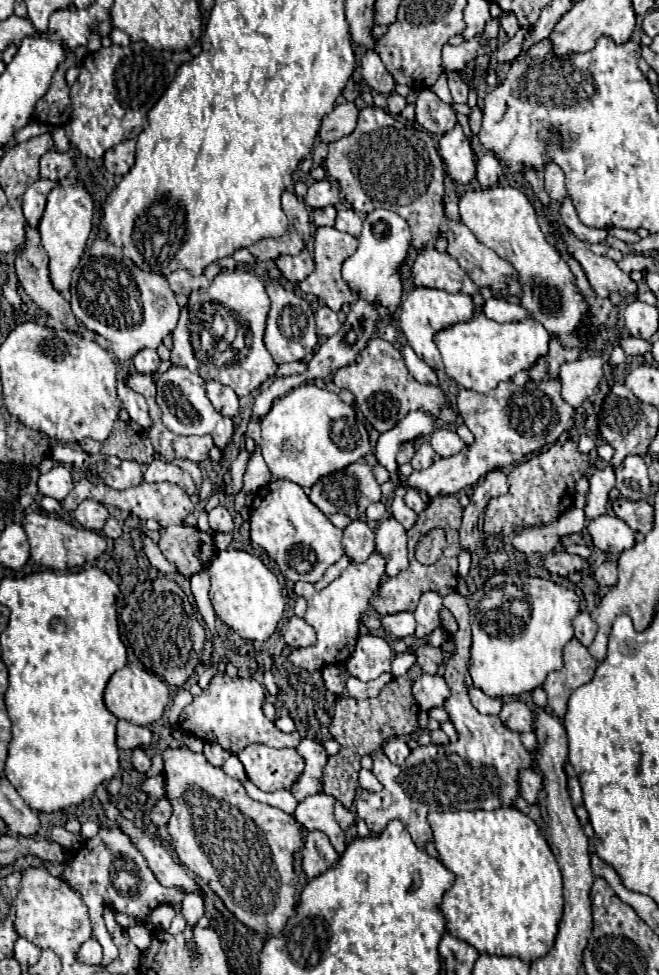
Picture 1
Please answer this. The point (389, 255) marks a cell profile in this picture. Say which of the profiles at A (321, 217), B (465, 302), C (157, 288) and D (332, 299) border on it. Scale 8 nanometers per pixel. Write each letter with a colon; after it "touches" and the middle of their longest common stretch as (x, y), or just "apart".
A: apart
B: touches (400, 302)
C: apart
D: touches (341, 269)

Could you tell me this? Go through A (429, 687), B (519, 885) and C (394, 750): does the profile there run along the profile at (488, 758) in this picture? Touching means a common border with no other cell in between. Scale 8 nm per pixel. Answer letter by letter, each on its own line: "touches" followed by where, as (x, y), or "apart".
A: touches (449, 690)
B: touches (460, 810)
C: touches (394, 762)

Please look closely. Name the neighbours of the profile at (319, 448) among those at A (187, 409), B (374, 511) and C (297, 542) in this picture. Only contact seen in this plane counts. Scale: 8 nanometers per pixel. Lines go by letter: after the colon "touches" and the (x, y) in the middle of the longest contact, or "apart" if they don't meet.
A: apart
B: apart
C: touches (292, 481)

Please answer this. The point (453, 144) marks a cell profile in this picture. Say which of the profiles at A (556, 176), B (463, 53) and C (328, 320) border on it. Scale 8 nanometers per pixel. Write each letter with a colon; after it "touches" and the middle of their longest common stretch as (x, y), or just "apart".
A: apart
B: apart
C: apart

